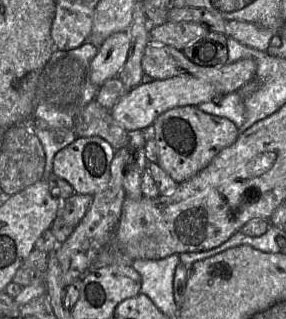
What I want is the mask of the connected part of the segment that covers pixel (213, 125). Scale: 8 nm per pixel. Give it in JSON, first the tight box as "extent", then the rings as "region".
{"extent":[148,106,240,184],"region":[[[191,106],[176,107],[161,114],[148,132],[158,147],[159,166],[178,184],[207,167],[220,151],[234,144],[240,134],[232,121]]]}

